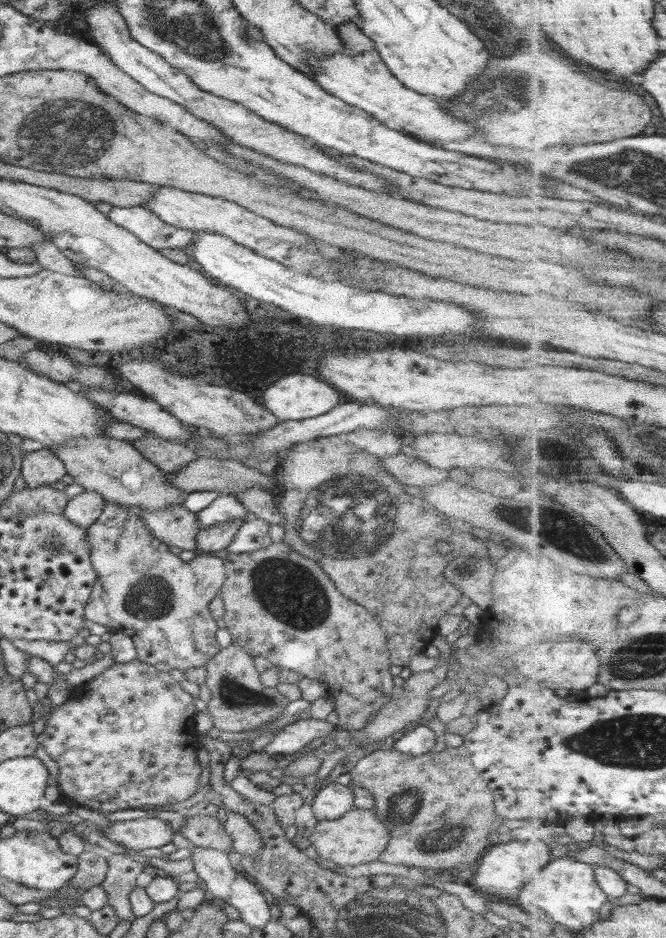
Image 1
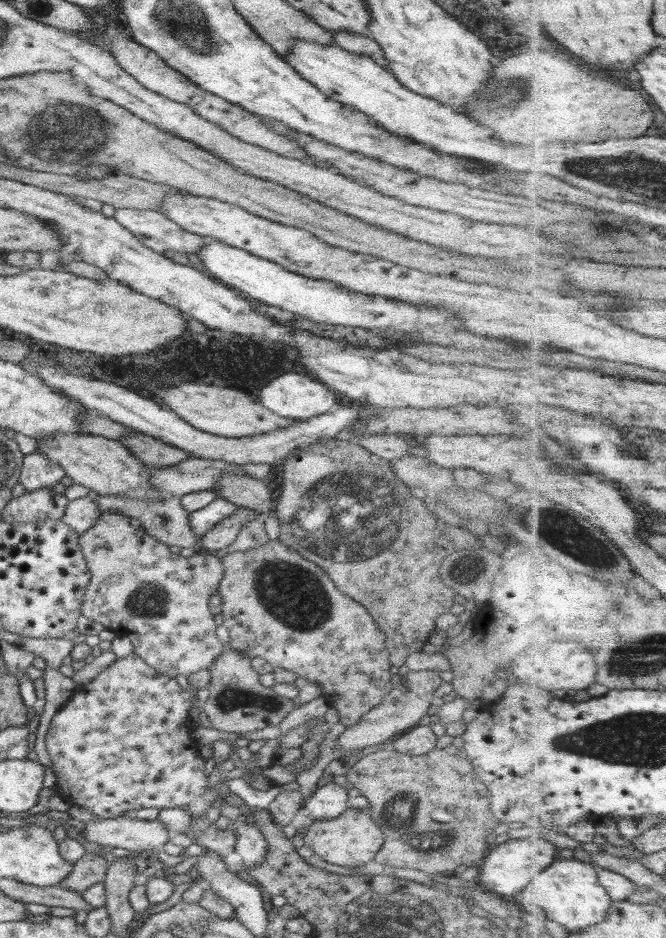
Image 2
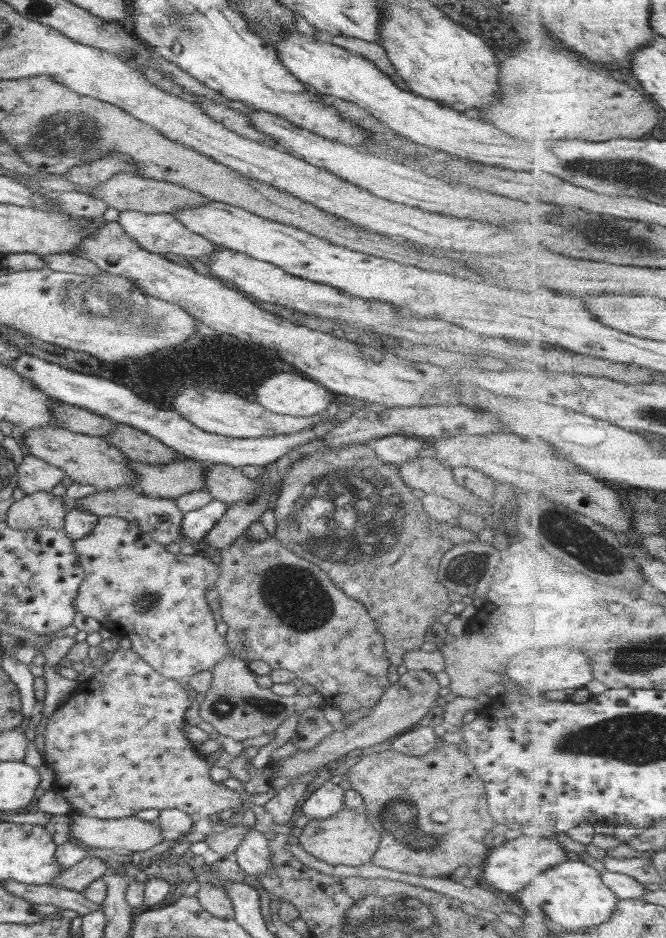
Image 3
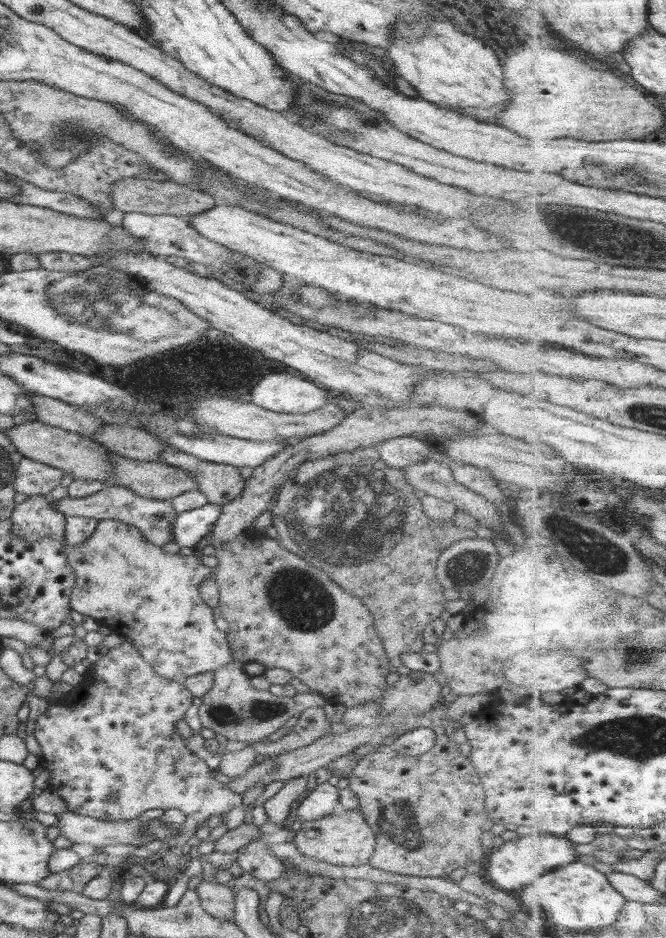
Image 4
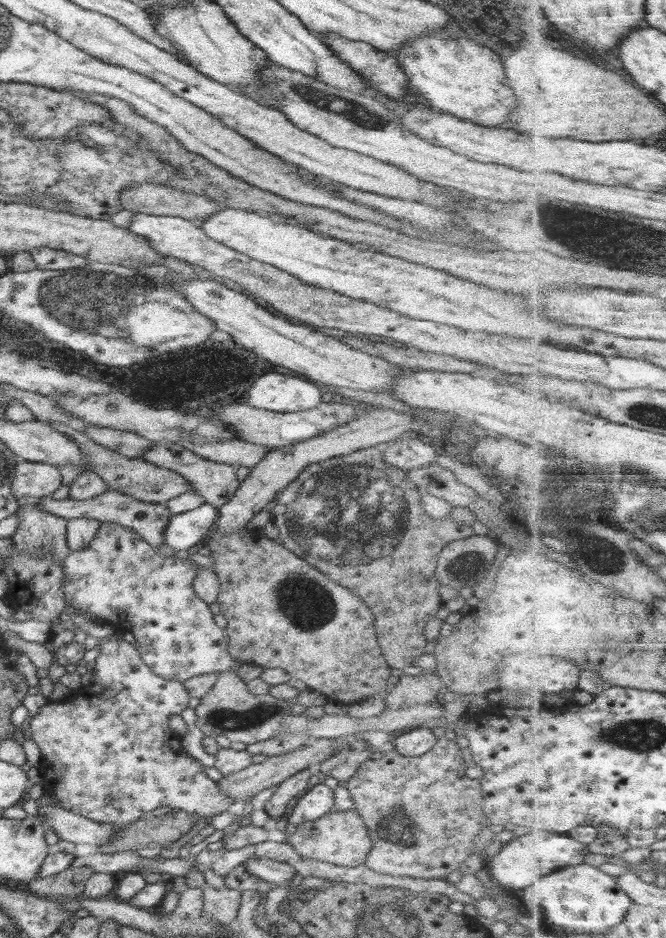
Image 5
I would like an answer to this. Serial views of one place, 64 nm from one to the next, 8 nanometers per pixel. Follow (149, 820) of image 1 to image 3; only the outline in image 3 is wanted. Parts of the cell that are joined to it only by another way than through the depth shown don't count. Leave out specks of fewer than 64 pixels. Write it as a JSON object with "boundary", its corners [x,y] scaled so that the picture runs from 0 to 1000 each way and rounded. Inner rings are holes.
{"boundary":[[[116,870],[108,872],[105,882],[105,890],[122,896],[132,902],[144,903],[146,905],[158,906],[164,912],[170,904],[185,904],[200,908],[216,908],[236,900],[240,900],[246,894],[246,888],[237,874],[230,876],[216,876],[206,871],[191,871],[186,873],[147,873],[132,870]]]}

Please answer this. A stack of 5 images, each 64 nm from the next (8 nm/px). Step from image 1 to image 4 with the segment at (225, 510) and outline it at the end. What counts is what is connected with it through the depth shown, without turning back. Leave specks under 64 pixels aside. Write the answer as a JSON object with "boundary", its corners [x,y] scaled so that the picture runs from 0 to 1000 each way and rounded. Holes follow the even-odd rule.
{"boundary":[[[309,536],[303,541],[269,546],[260,559],[260,578],[272,584],[291,584],[323,559],[332,547],[330,537]]]}

